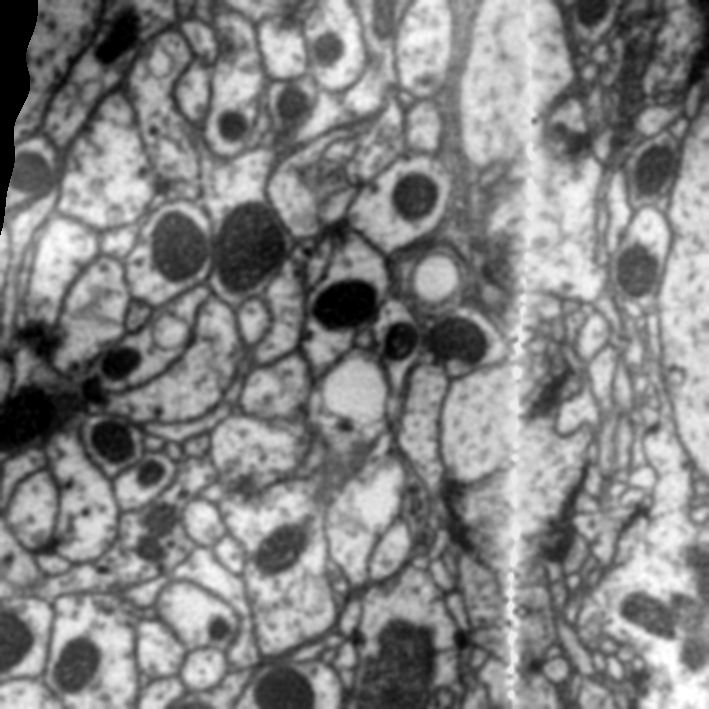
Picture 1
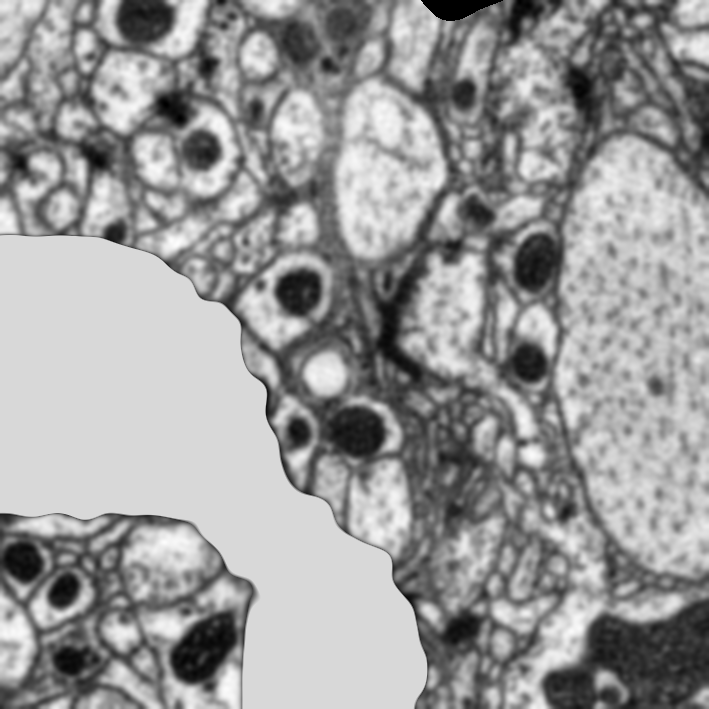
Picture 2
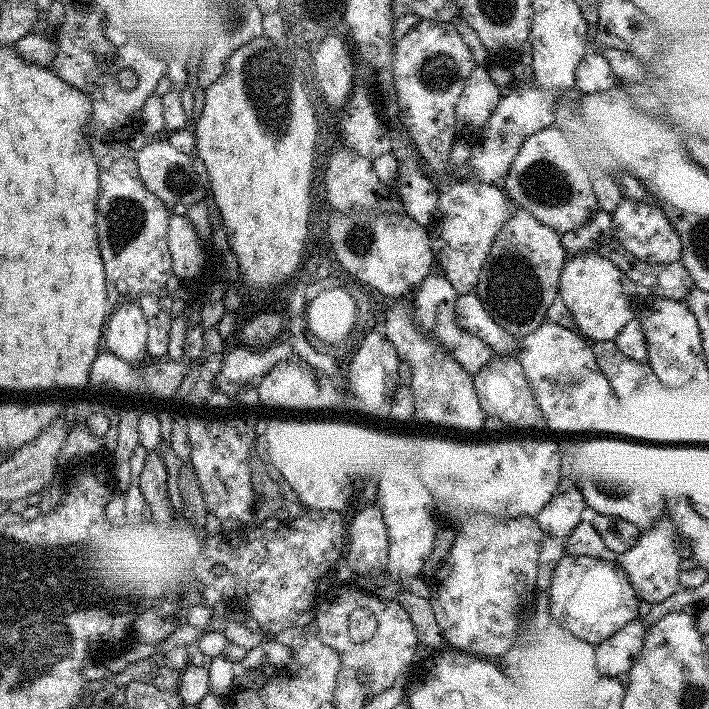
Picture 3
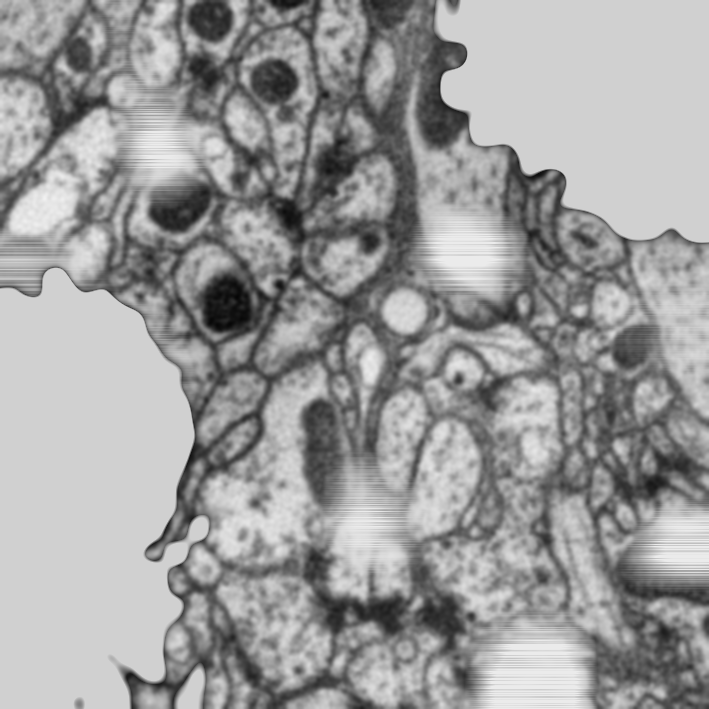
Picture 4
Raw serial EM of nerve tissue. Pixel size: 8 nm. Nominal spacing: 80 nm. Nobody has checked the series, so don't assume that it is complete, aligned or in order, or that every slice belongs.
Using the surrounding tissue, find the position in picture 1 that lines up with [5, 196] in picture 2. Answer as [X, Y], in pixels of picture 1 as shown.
[129, 78]

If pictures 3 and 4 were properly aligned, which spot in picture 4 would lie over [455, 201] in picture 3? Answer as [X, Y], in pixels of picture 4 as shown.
[272, 207]

